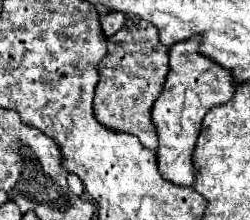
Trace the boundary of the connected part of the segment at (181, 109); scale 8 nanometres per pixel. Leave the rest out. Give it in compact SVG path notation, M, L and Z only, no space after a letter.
M200 37L188 39L184 43L176 43L170 47L170 71L164 79L162 91L152 107L152 123L158 133L158 169L160 175L166 181L172 181L174 185L192 187L194 185L194 167L192 167L192 151L202 127L204 115L234 95L234 83L232 75L224 71L222 67L216 67L212 59L204 59L198 53Z

